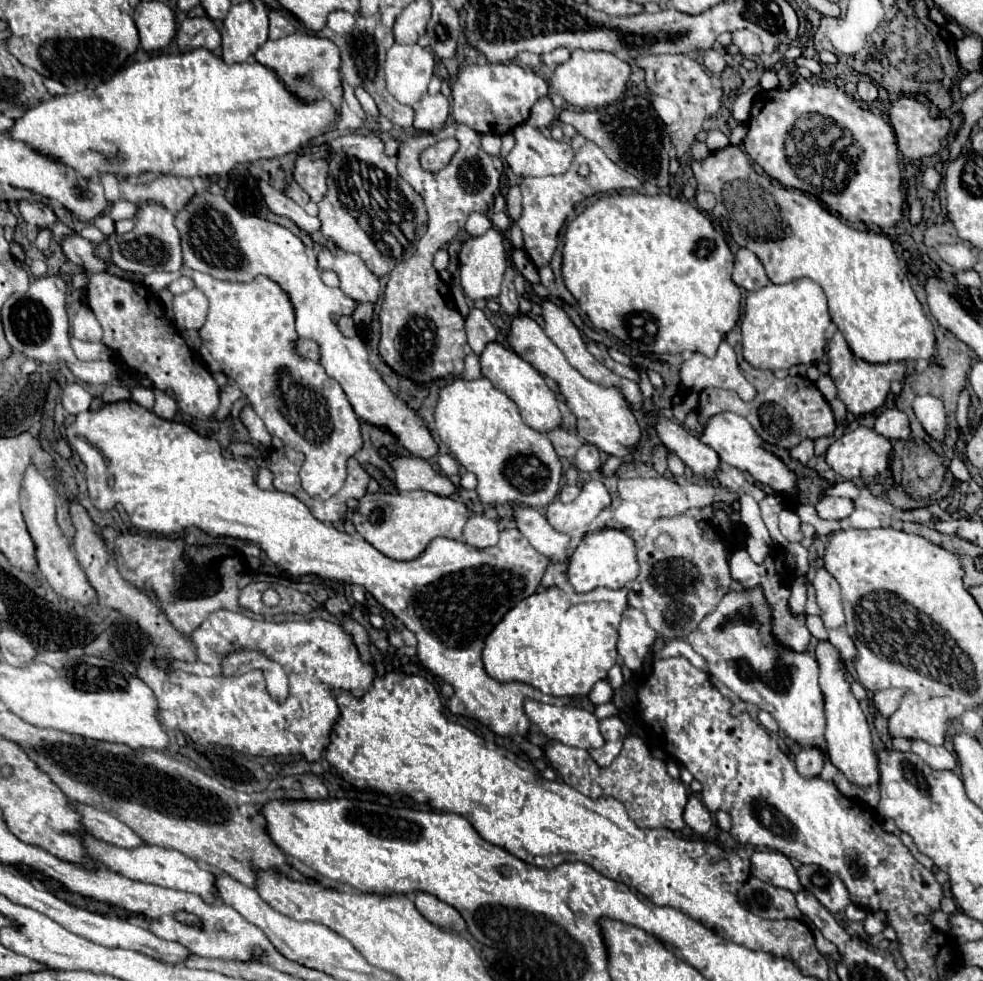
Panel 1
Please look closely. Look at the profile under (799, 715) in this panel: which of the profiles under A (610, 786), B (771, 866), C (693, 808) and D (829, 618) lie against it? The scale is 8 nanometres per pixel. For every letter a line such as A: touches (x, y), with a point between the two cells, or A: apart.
A: apart
B: apart
C: apart
D: apart

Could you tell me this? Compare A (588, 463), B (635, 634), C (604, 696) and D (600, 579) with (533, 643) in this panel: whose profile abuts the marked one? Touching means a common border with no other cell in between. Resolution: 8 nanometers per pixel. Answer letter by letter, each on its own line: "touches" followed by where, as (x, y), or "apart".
A: apart
B: touches (617, 634)
C: touches (594, 684)
D: touches (596, 587)

